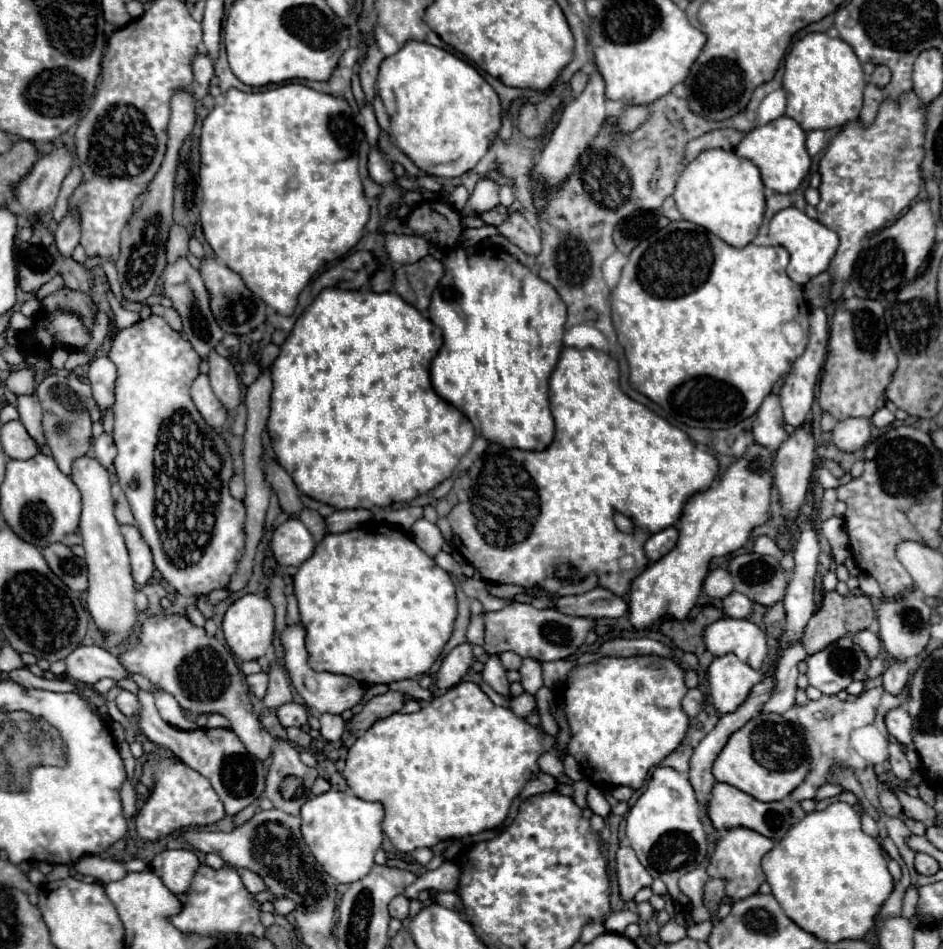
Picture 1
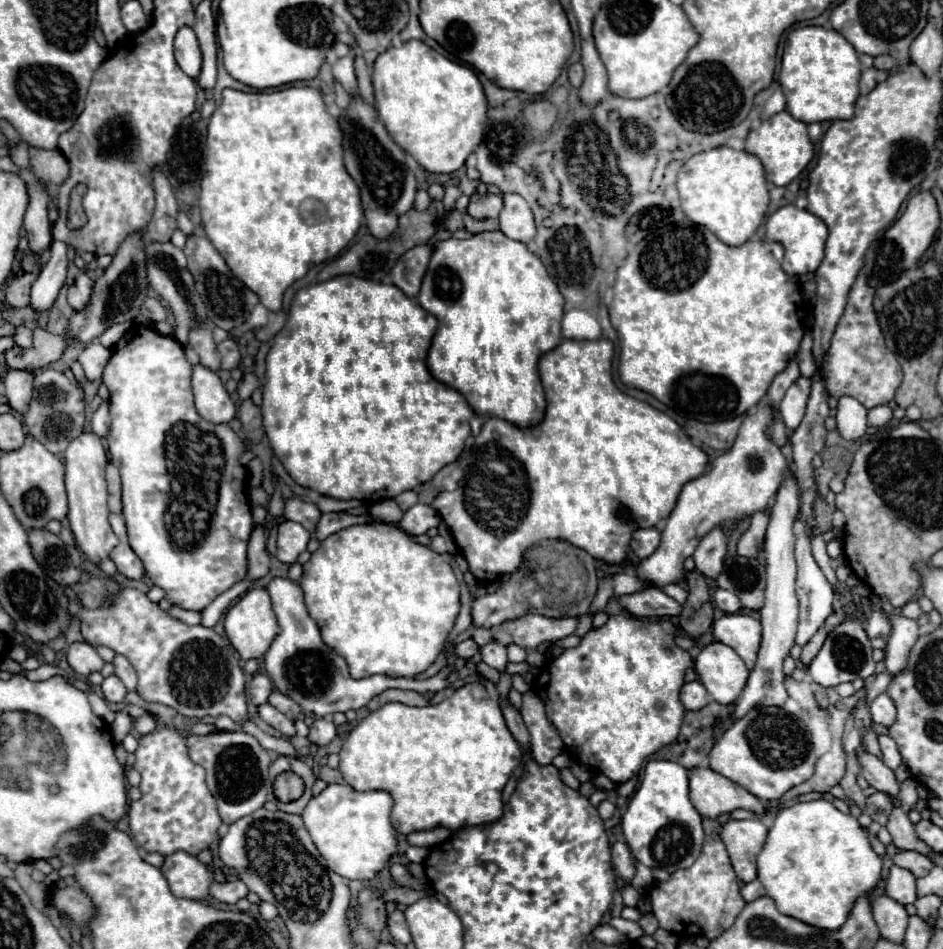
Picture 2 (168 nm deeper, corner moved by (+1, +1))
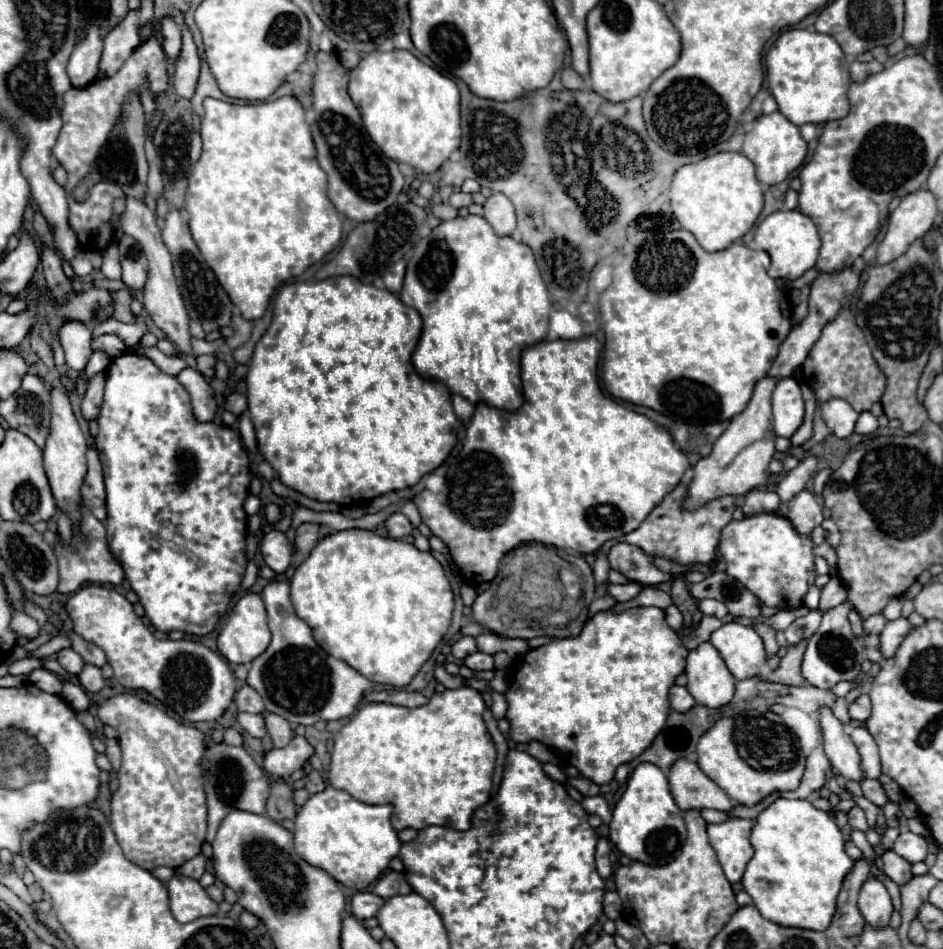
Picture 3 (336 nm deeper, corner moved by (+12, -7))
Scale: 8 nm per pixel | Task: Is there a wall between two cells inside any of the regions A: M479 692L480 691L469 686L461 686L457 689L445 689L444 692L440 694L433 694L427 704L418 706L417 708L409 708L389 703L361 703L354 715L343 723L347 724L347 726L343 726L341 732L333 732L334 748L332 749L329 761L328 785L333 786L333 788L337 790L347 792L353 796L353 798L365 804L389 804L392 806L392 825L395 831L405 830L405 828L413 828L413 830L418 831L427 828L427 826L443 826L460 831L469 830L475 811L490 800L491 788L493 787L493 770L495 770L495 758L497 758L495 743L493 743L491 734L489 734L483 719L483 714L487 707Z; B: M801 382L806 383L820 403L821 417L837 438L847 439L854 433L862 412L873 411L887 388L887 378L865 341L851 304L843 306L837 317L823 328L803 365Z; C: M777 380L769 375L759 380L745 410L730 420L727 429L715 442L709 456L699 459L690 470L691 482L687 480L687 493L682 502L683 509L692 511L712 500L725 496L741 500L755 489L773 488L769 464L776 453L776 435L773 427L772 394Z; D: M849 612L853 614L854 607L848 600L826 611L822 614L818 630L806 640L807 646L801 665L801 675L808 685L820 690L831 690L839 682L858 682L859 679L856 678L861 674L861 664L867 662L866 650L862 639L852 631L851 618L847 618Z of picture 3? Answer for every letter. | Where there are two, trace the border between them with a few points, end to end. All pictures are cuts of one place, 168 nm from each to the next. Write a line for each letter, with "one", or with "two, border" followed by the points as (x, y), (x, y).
A: one
B: two, border (820, 403), (831, 397), (840, 397), (859, 413)
C: one
D: one

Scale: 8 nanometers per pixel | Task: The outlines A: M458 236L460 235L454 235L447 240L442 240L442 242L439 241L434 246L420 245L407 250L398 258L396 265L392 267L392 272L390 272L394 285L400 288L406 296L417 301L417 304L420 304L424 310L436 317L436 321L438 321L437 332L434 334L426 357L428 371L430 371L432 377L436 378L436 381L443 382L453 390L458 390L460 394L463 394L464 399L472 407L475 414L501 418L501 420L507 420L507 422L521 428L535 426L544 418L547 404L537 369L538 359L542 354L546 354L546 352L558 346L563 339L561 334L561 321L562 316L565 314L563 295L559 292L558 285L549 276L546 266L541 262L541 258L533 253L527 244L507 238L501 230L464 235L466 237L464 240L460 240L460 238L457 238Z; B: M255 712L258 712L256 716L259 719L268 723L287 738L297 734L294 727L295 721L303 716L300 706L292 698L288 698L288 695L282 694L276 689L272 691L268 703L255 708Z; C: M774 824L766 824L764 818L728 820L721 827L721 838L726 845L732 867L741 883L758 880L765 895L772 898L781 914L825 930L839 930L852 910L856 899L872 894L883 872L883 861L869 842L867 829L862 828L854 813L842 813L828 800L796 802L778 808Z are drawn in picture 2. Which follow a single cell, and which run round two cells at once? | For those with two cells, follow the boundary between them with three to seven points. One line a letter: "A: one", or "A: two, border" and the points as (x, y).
A: two, border (433, 246), (419, 291), (414, 299)
B: two, border (268, 704), (273, 705), (294, 722)
C: two, border (769, 826), (763, 846), (756, 857), (757, 879)

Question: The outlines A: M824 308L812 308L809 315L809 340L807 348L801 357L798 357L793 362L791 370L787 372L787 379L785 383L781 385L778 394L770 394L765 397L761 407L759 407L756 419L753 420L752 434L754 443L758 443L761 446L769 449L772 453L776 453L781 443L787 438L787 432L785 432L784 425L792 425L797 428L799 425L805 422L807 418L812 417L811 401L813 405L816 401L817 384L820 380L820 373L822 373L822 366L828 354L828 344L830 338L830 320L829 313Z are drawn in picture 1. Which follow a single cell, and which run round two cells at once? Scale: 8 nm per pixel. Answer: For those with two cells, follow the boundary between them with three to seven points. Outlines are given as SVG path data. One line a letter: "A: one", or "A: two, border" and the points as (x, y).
A: two, border (778, 393), (782, 417), (785, 423)

